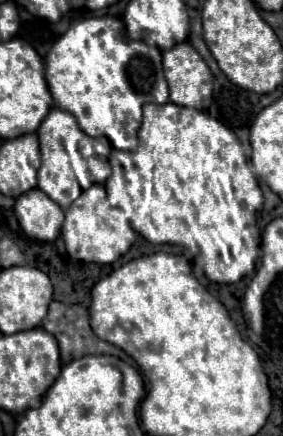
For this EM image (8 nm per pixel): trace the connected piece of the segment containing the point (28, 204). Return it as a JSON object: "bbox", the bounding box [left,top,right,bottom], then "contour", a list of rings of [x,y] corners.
{"bbox":[16,189,64,241],"contour":[[[30,189],[16,199],[16,219],[24,233],[38,241],[54,241],[62,229],[64,211],[40,189]]]}

